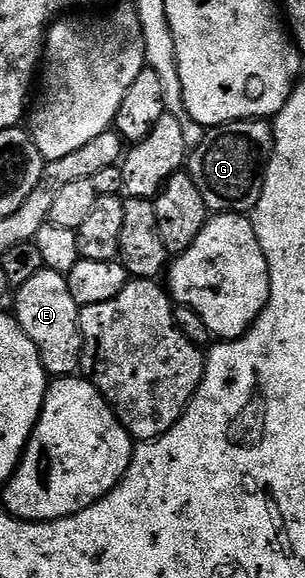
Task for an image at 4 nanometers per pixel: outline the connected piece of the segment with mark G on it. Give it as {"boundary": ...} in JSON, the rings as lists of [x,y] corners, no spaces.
{"boundary":[[[238,119],[234,123],[225,123],[219,127],[209,128],[205,132],[206,135],[198,143],[198,148],[193,148],[192,154],[188,159],[188,170],[190,176],[196,181],[196,185],[200,189],[200,193],[204,197],[207,208],[214,213],[250,213],[253,212],[254,207],[260,201],[260,193],[264,193],[264,177],[266,176],[266,167],[270,163],[270,158],[274,152],[274,128],[265,119]]]}

